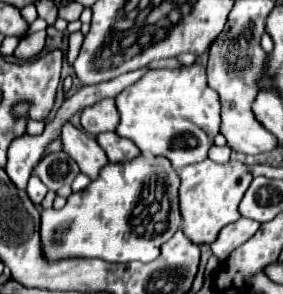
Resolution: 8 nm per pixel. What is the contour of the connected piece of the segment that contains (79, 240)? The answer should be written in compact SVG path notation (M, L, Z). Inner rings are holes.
M142 154L132 162L108 164L102 168L98 180L82 192L76 192L68 198L66 206L60 210L42 212L42 252L48 262L66 260L66 258L100 258L106 262L152 262L158 258L160 248L174 232L180 228L180 206L178 206L178 174L166 158L152 154Z

